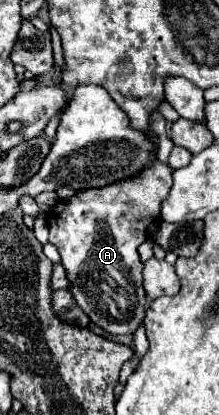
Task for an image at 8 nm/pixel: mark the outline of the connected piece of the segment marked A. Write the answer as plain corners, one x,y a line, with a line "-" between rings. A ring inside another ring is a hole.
154,161
130,179
122,179
106,187
80,189
74,197
58,199
58,203
46,215
50,229
48,241
56,245
62,255
62,267
66,269
70,281
68,291
72,293
80,309
90,317
90,321
106,329
108,333
134,333
144,321
148,297
142,287
142,261
138,255
138,247
148,239
148,227
160,219
160,205
166,199
170,187
172,167
162,161

